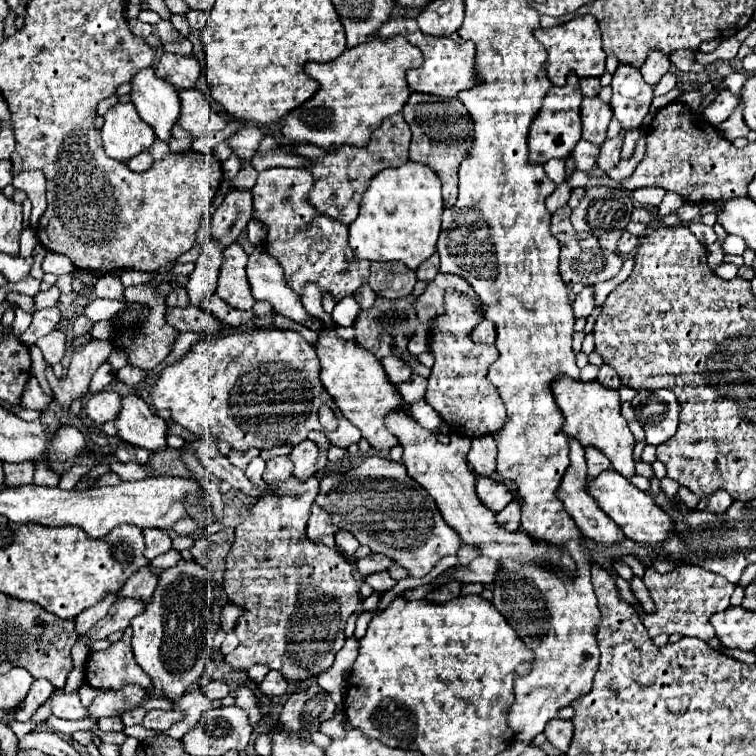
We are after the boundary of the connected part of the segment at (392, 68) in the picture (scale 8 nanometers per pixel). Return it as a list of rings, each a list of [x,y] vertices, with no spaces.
[[[401,36],[391,40],[373,38],[361,46],[345,50],[339,58],[325,64],[309,62],[305,72],[319,82],[319,90],[313,98],[283,118],[281,136],[289,142],[313,144],[327,152],[333,152],[339,146],[365,146],[371,132],[381,124],[383,118],[401,112],[411,94],[405,72],[421,64],[421,50]]]

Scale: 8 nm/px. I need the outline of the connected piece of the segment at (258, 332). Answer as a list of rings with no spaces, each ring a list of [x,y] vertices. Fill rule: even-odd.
[[[245,328],[227,334],[219,334],[215,340],[195,342],[185,356],[177,362],[167,364],[157,382],[151,388],[151,404],[155,408],[169,408],[171,418],[181,424],[193,436],[215,436],[231,444],[233,450],[269,450],[279,444],[299,444],[307,438],[309,430],[323,430],[317,420],[317,410],[321,404],[333,408],[337,416],[337,430],[329,432],[329,442],[347,448],[353,442],[361,440],[361,432],[353,426],[329,398],[327,390],[319,380],[319,358],[315,348],[295,330],[277,330],[277,328]]]

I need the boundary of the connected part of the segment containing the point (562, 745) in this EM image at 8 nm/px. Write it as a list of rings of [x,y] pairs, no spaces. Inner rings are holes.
[[[555,718],[553,722],[549,722],[543,730],[543,734],[547,736],[547,740],[559,748],[561,752],[567,752],[567,746],[571,742],[571,724],[569,720],[561,720],[561,718]]]

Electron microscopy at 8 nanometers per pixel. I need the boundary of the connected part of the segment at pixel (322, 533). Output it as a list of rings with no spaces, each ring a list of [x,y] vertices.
[[[313,508],[311,510],[311,518],[307,522],[307,538],[315,544],[325,544],[325,546],[335,546],[333,536],[337,532],[337,526],[331,524],[331,518],[325,510],[321,508]]]

